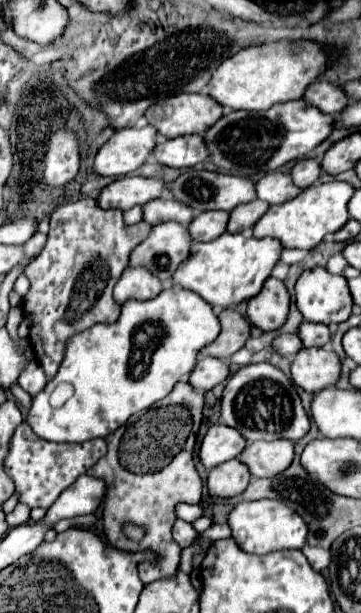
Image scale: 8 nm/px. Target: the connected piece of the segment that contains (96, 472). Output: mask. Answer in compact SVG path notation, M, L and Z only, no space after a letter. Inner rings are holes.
M124 430L112 432L106 442L108 442L108 452L106 456L88 470L88 474L106 480L106 498L104 498L104 536L114 546L116 550L122 552L138 552L138 550L154 550L160 560L156 566L138 566L138 574L142 584L150 584L154 580L164 580L172 578L178 572L180 564L180 552L182 548L174 542L172 538L172 524L176 520L174 516L174 506L178 502L188 502L188 504L198 504L202 498L202 480L194 468L192 454L194 454L194 444L192 438L184 442L184 450L164 466L164 470L156 470L156 474L132 474L132 470L124 470L120 466L120 458L116 458L116 438L120 438ZM124 522L134 522L144 530L142 540L132 540L122 532Z

